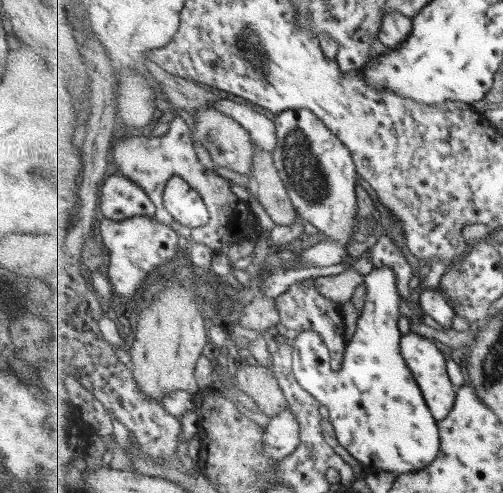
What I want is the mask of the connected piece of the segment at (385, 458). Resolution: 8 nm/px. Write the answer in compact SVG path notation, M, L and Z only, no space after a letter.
M373 269L365 279L368 290L361 316L356 321L356 331L346 344L343 368L333 371L330 351L316 331L309 329L293 341L293 368L297 381L317 398L329 411L330 423L340 445L359 463L372 465L377 470L396 474L417 472L438 459L442 451L442 435L438 420L428 405L418 381L402 355L403 332L399 330L399 291L395 269Z

